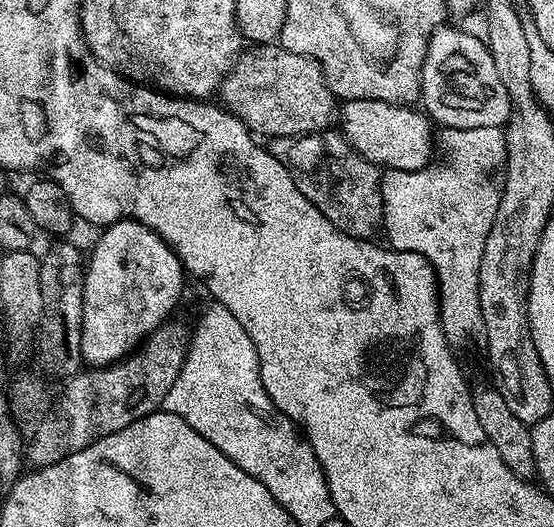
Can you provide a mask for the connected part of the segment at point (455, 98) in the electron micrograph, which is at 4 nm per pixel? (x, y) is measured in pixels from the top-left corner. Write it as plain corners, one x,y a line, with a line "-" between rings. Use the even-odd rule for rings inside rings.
451,24
439,27
428,41
428,51
420,77
420,98
429,119
436,124
442,122
443,127
503,127
512,117
512,101
502,80
498,80
498,68
494,68
487,41
468,35

